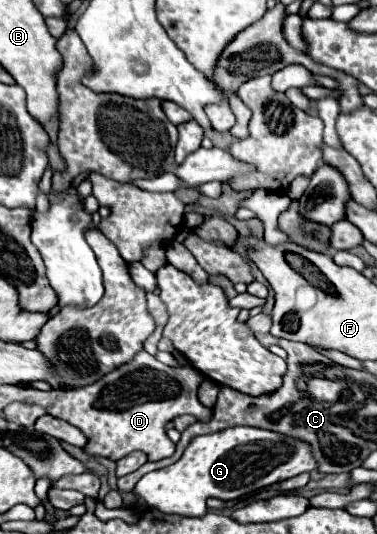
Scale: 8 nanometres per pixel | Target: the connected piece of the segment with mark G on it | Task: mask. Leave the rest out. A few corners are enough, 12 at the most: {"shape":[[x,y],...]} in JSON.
{"shape":[[265,429],[195,437],[133,493],[203,517],[231,499],[313,471],[311,447]]}

